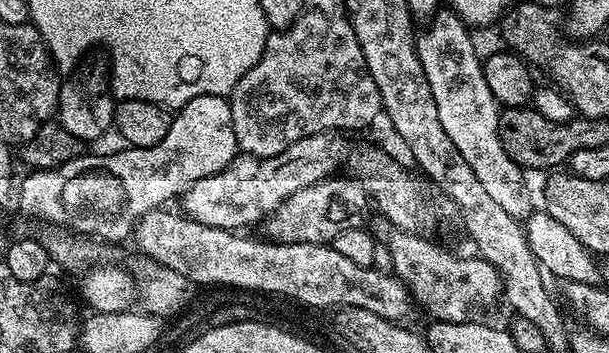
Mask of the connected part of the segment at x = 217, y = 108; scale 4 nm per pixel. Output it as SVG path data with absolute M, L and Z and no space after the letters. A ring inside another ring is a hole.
M199 95L190 100L185 107L179 108L172 115L172 124L166 133L166 137L162 137L162 141L158 141L158 145L150 145L149 147L129 147L125 146L124 151L112 151L109 155L91 155L85 153L76 159L66 161L57 167L51 167L49 171L38 171L35 169L27 172L28 176L24 180L19 180L18 195L20 191L20 207L32 219L45 219L48 225L56 229L63 229L68 233L75 233L85 237L95 237L97 240L105 239L108 243L120 243L124 238L133 234L136 223L148 211L152 211L156 207L164 207L167 199L183 196L190 185L194 185L194 181L202 181L202 177L210 177L214 173L218 173L222 169L226 169L230 165L230 161L236 158L238 148L236 146L236 138L234 137L234 121L232 120L232 105L225 96L222 95Z

